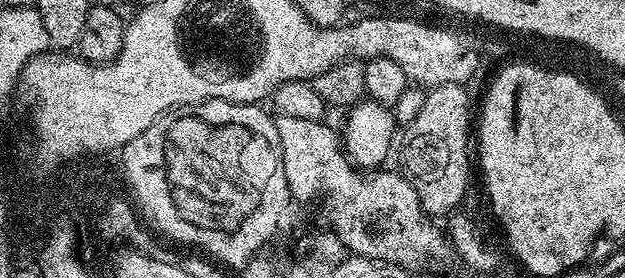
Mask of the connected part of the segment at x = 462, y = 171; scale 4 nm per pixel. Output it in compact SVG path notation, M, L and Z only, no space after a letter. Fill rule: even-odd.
M445 84L426 91L427 99L422 105L421 112L412 123L405 127L407 139L403 142L403 167L401 173L404 178L413 184L413 192L421 200L421 208L426 214L438 216L438 214L450 215L458 211L467 194L467 177L471 174L471 162L473 166L473 154L467 151L467 145L473 142L473 114L471 118L471 98L467 95L466 85L454 86Z

